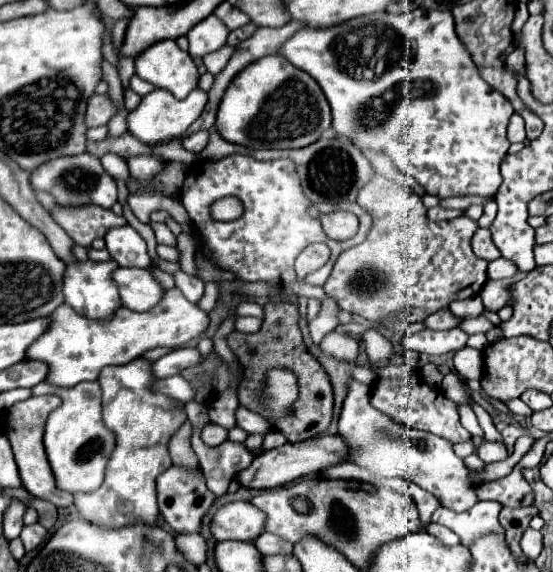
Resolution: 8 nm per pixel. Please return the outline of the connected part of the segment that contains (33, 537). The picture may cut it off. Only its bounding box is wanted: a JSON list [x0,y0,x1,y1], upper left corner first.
[21,524,47,552]

